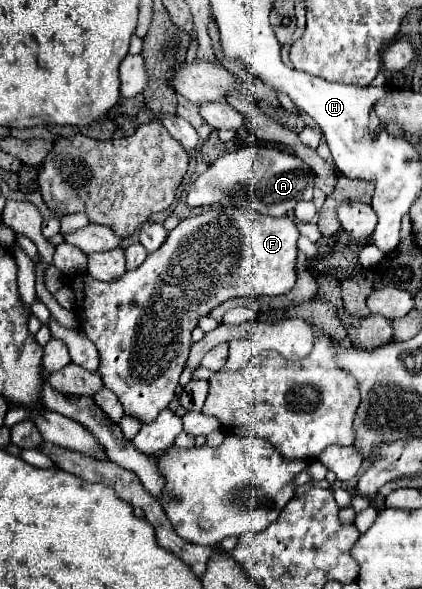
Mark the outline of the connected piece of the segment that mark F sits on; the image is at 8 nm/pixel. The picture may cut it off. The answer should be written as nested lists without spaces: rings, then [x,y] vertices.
[[[213,207],[207,213],[195,215],[195,217],[187,217],[183,219],[167,237],[167,241],[159,247],[159,251],[149,253],[145,263],[139,265],[137,269],[127,271],[121,279],[105,283],[99,279],[93,279],[89,273],[77,273],[69,279],[69,287],[75,293],[75,307],[77,307],[77,315],[81,321],[81,329],[83,333],[95,343],[99,355],[101,355],[101,365],[99,365],[99,373],[103,377],[103,383],[107,389],[111,389],[127,415],[133,415],[137,419],[141,419],[143,423],[149,423],[151,419],[155,419],[155,415],[159,415],[159,411],[163,407],[167,407],[173,401],[173,391],[179,385],[179,375],[185,367],[185,361],[189,357],[189,349],[191,349],[191,331],[197,327],[197,321],[205,315],[211,313],[213,307],[221,305],[223,301],[229,301],[233,297],[275,297],[275,295],[285,295],[295,287],[297,281],[297,273],[295,273],[295,261],[297,261],[297,239],[299,239],[299,229],[295,225],[295,221],[287,215],[283,217],[269,217],[269,215],[261,215],[261,213],[243,213],[237,207]]]

